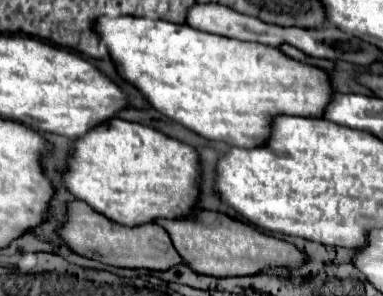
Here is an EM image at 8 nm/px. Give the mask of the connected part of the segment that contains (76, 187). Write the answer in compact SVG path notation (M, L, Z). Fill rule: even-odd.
M122 118L100 122L82 138L72 140L66 166L62 186L92 210L124 226L190 214L198 198L198 154L194 148Z

